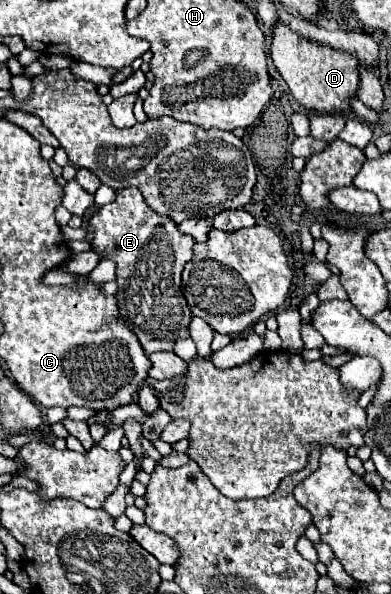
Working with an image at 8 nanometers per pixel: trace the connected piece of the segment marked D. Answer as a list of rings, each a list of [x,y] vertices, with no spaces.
[[[277,22],[277,26],[273,28],[271,58],[275,68],[287,82],[293,98],[307,110],[317,114],[339,114],[351,110],[351,100],[355,98],[361,80],[359,62],[355,56],[305,40],[299,34],[291,32],[285,24]]]

